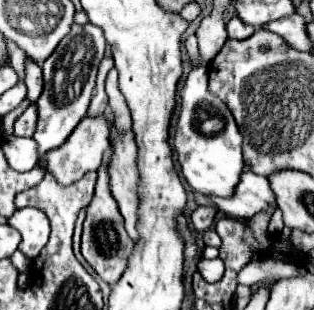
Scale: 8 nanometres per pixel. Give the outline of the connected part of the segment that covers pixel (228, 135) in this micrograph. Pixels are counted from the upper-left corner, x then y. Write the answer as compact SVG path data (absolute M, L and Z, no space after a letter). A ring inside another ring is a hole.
M194 68L186 78L186 84L182 88L182 112L176 126L174 148L178 152L182 174L192 190L218 198L230 198L234 194L244 168L242 134L226 104L210 94L206 68Z

